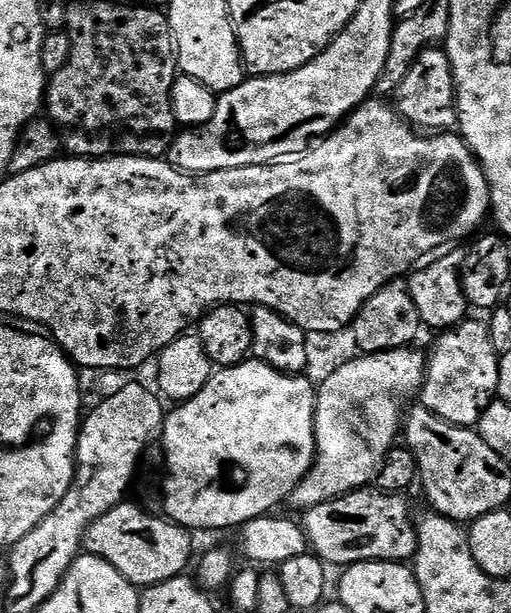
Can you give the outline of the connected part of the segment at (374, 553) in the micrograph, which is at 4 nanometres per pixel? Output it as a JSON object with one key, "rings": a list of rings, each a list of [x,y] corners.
{"rings":[[[366,487],[311,507],[303,520],[308,548],[329,567],[348,567],[360,561],[408,562],[417,553],[417,527],[405,499],[400,493],[383,493],[376,487]]]}

